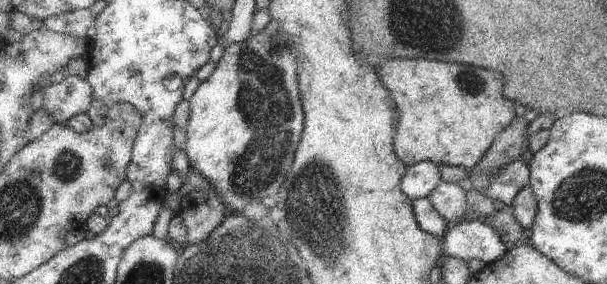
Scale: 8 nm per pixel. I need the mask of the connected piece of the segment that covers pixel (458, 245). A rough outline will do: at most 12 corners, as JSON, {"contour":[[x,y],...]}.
{"contour":[[485,219],[448,225],[445,257],[490,264],[508,249]]}

